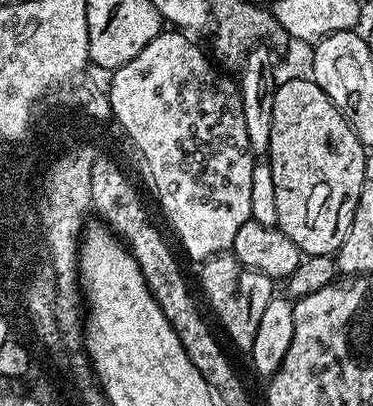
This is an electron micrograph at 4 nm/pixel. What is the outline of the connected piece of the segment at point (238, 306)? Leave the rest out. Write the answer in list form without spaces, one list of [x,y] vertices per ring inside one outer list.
[[[234,254],[212,256],[202,261],[199,272],[199,284],[215,311],[221,327],[227,331],[227,336],[243,350],[253,346],[253,338],[257,338],[257,325],[261,323],[261,314],[265,314],[265,306],[273,298],[273,282],[265,274],[245,266]]]

